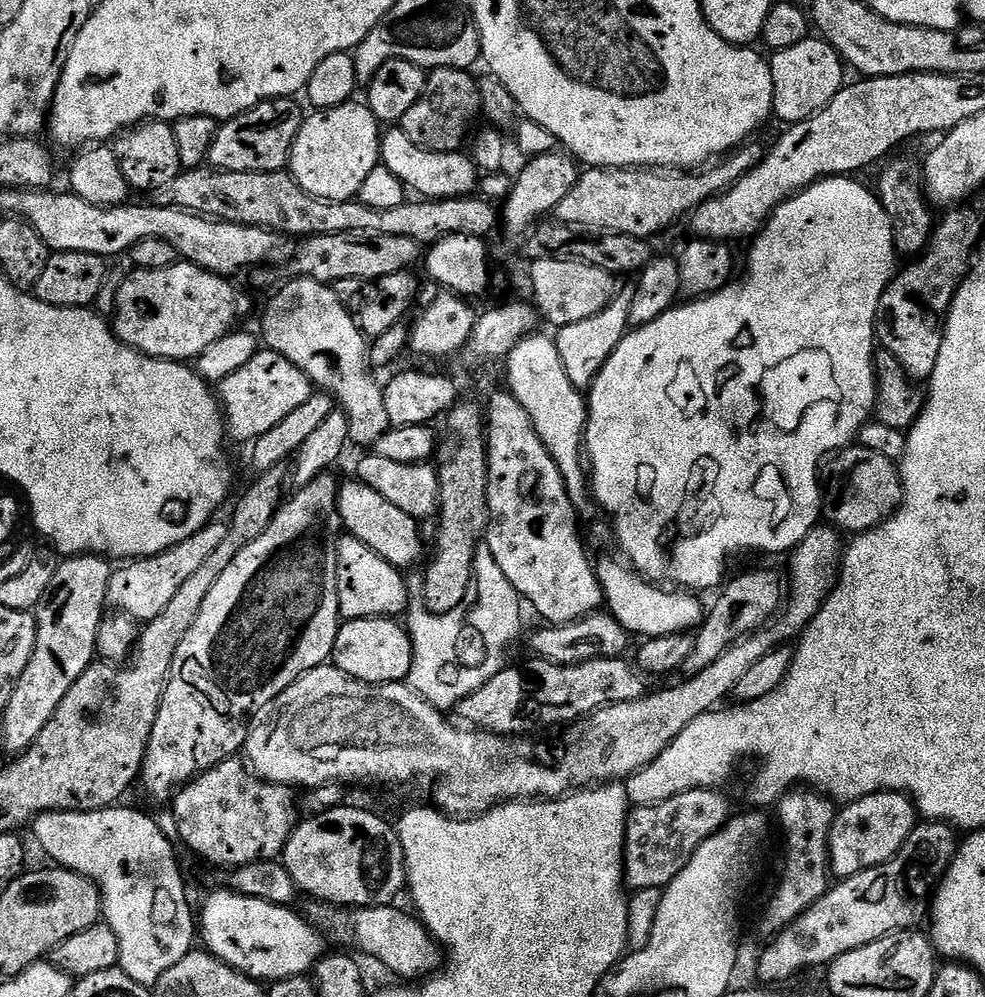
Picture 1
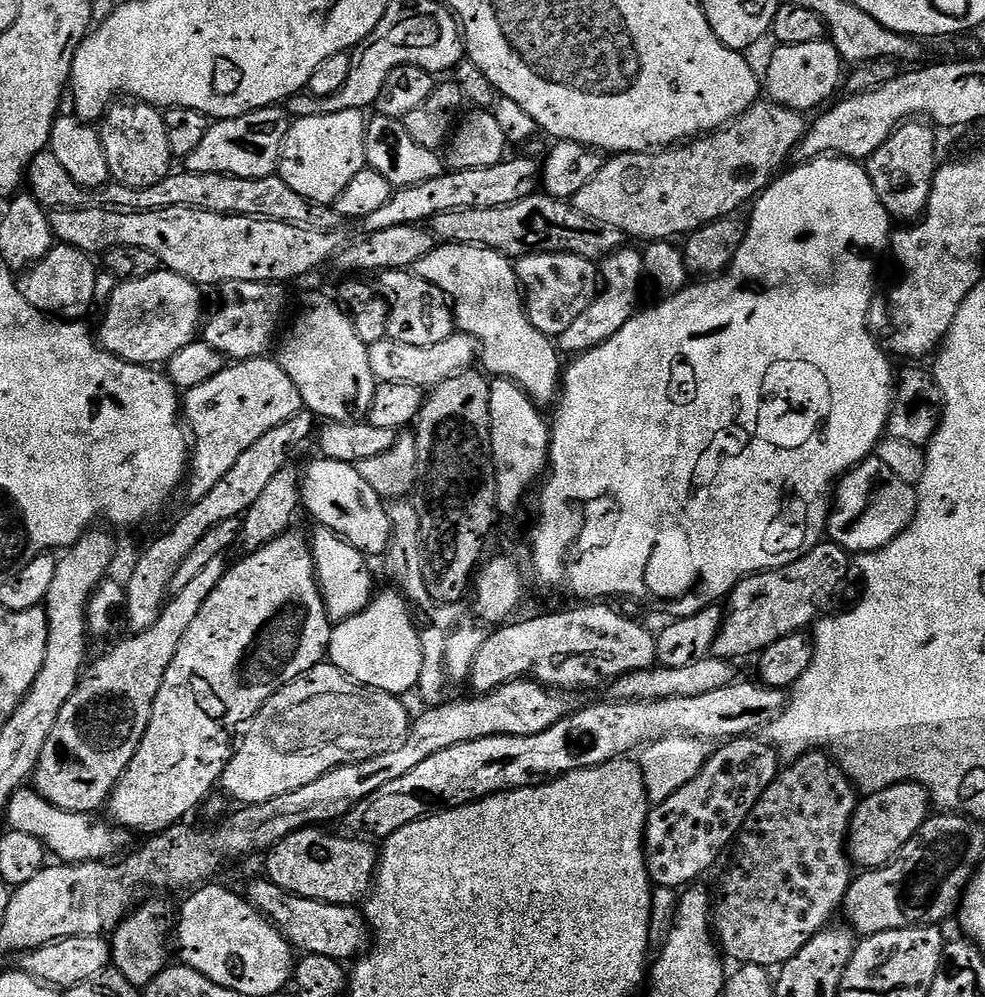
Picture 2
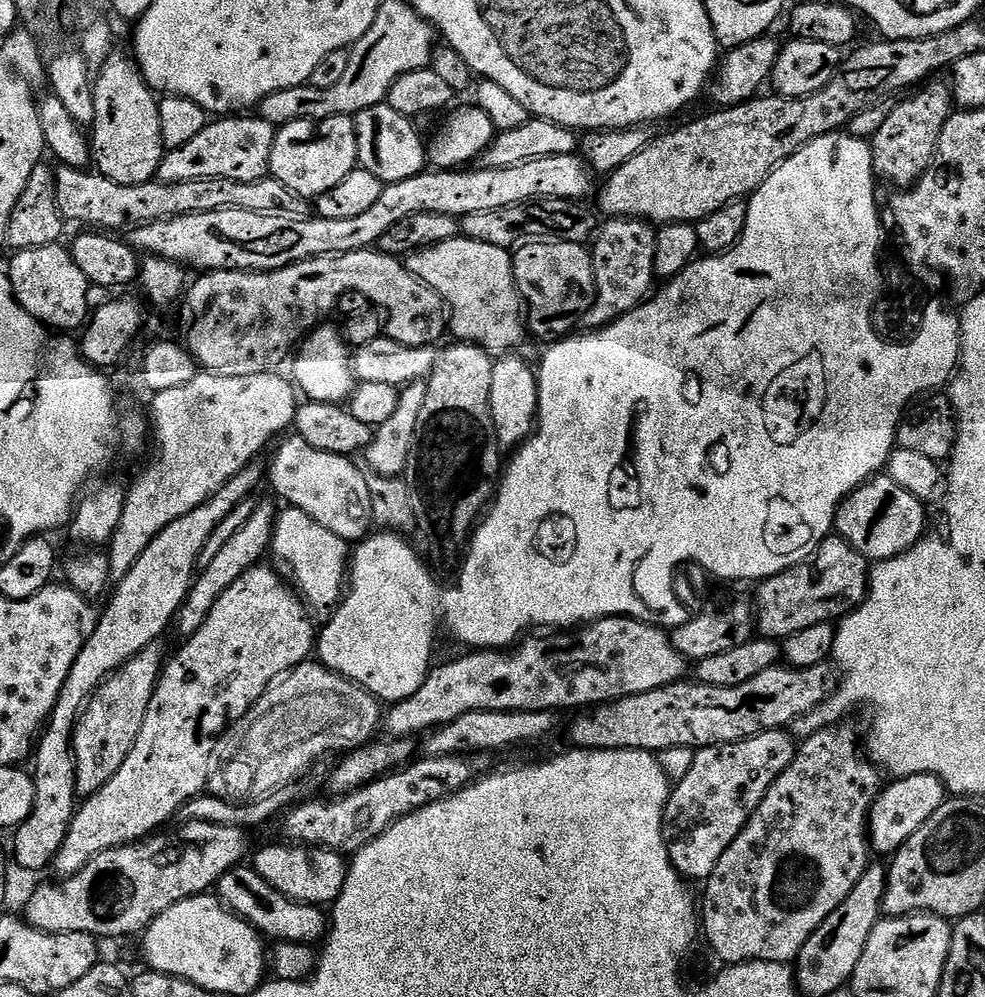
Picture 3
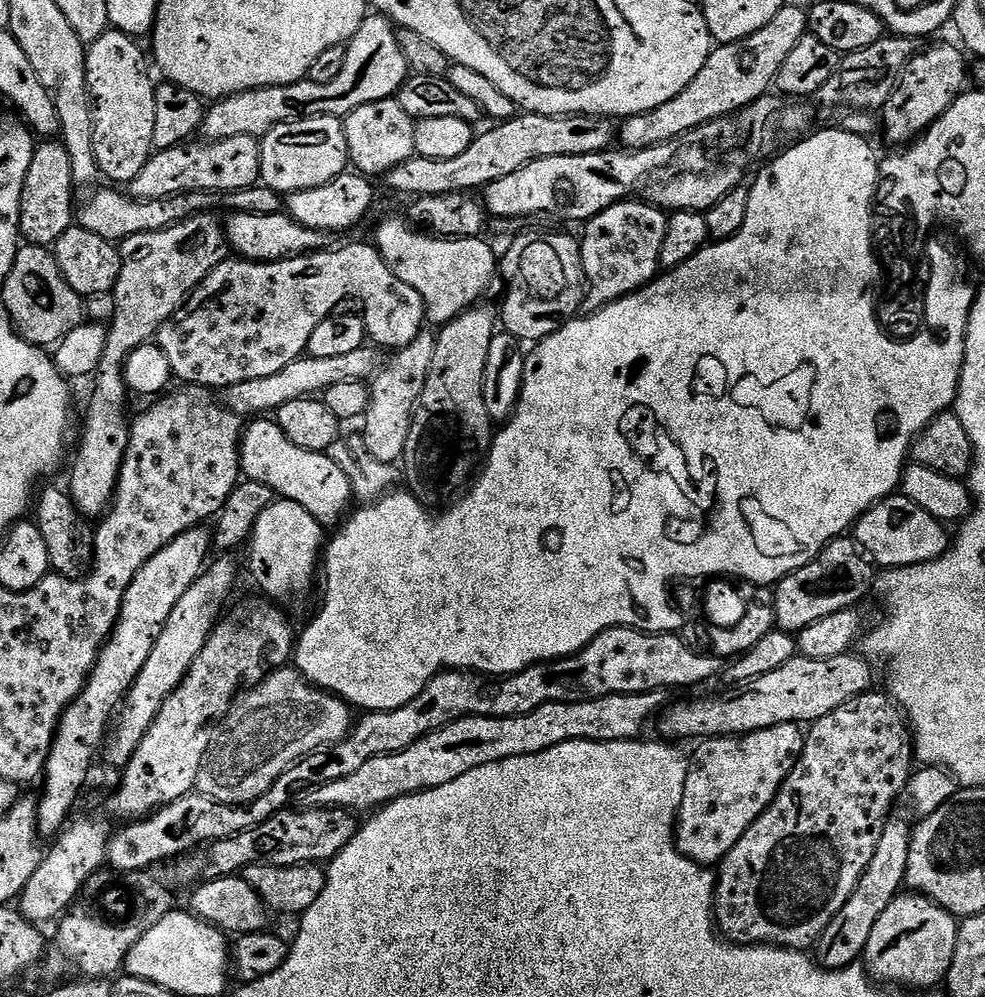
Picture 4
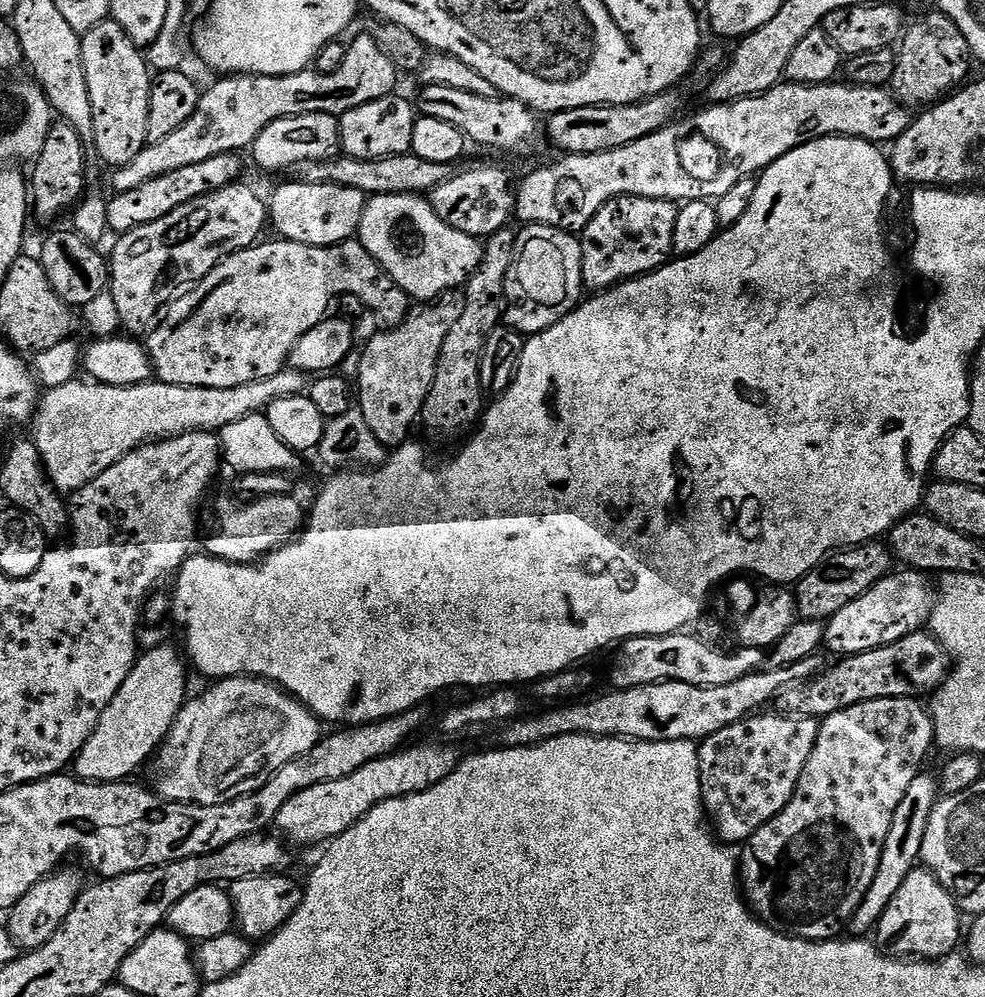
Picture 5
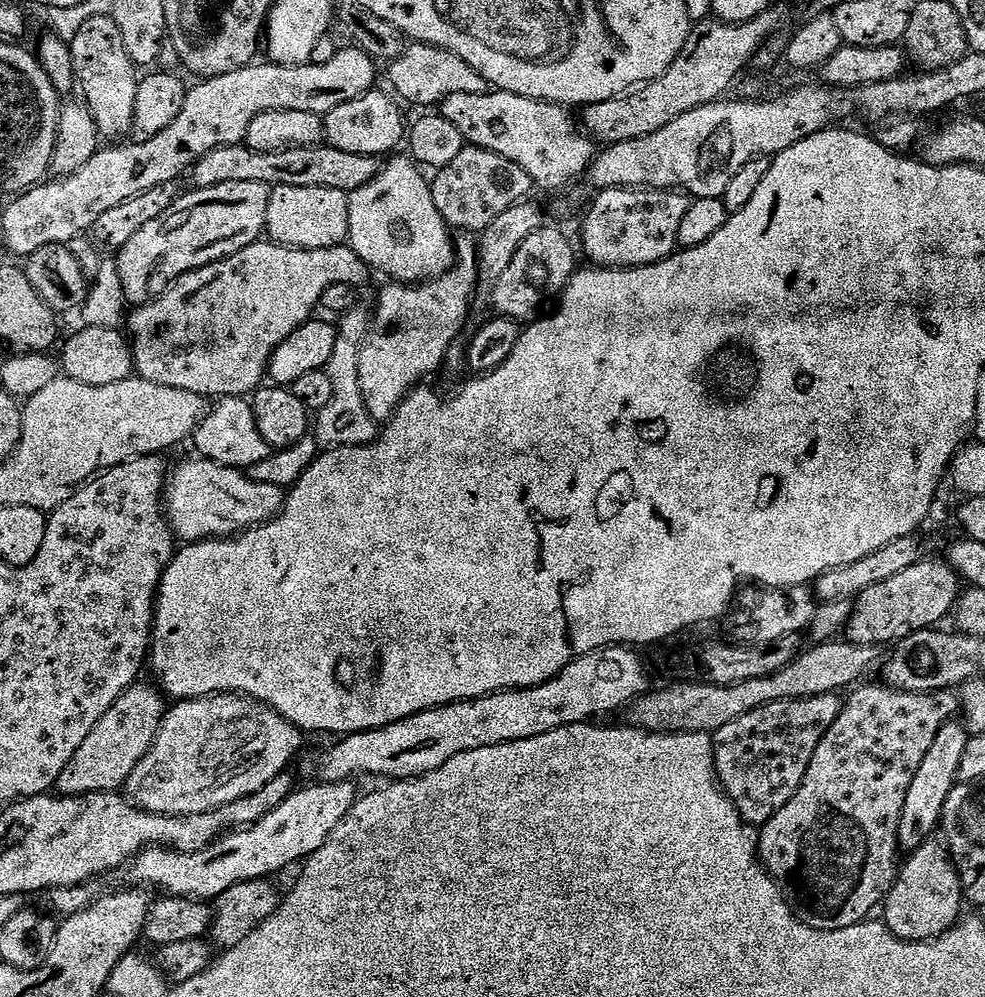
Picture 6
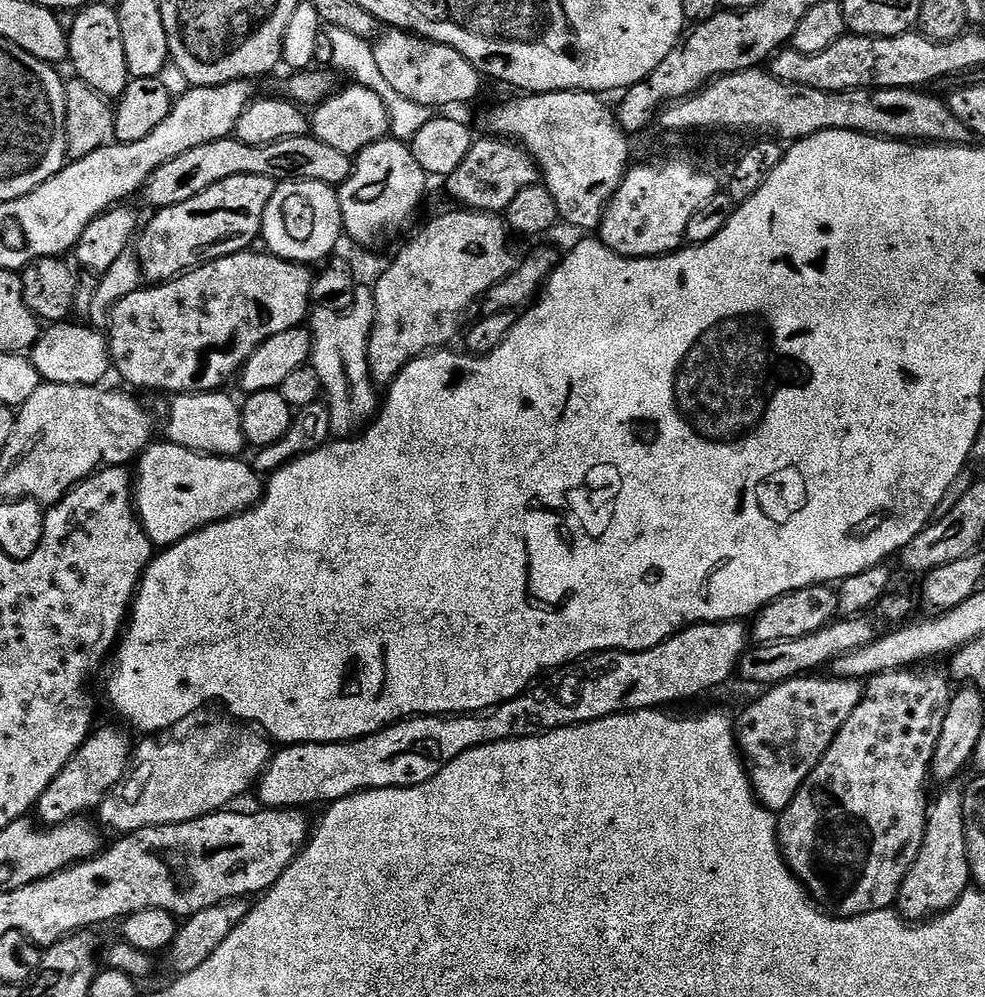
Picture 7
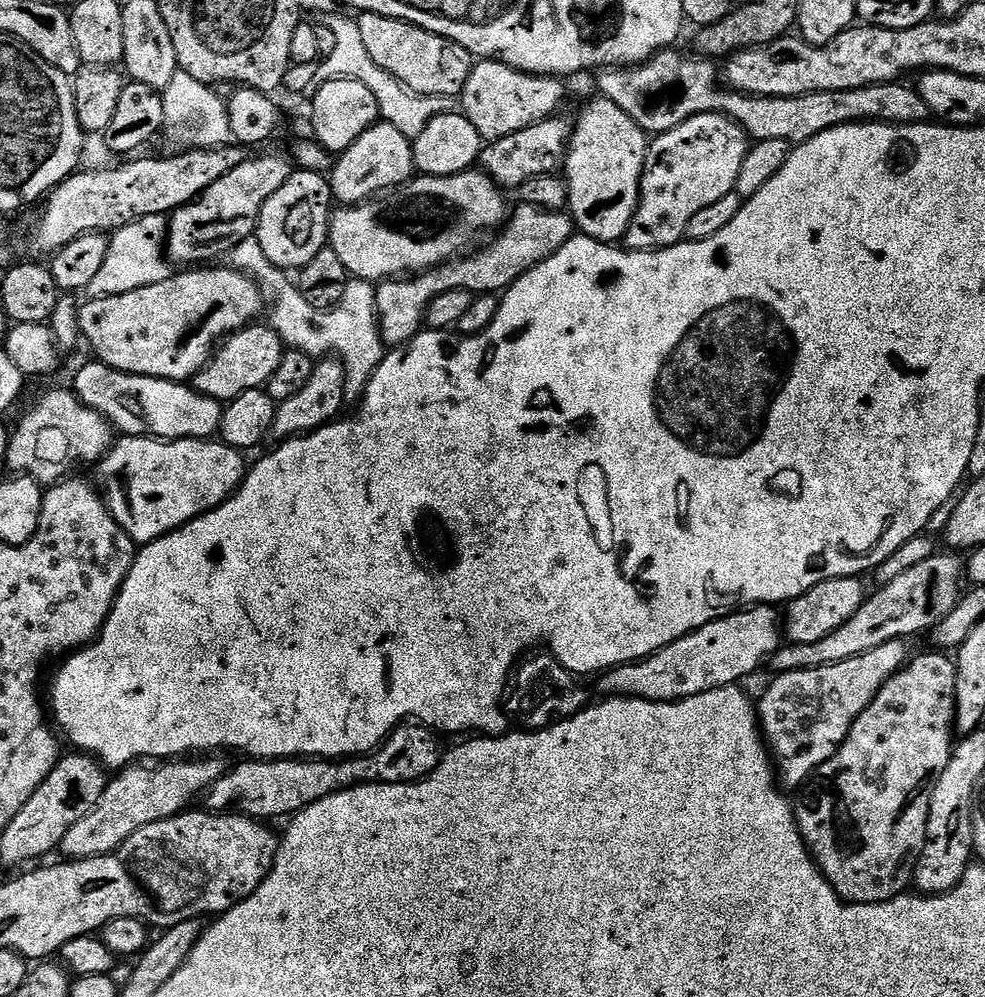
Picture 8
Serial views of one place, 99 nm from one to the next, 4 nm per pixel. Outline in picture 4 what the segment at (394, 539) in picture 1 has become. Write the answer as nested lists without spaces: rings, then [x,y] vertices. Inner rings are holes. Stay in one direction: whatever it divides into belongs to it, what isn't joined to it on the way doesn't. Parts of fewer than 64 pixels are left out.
[[[256,418],[252,422],[249,428],[247,425],[243,429],[240,441],[241,473],[254,482],[262,482],[262,486],[270,486],[277,497],[298,502],[302,510],[310,510],[310,514],[314,514],[319,524],[331,526],[336,519],[339,521],[349,511],[348,503],[354,500],[352,483],[346,474],[342,474],[342,470],[338,470],[338,466],[334,466],[334,462],[325,453],[294,446],[294,442],[282,434],[275,419]]]

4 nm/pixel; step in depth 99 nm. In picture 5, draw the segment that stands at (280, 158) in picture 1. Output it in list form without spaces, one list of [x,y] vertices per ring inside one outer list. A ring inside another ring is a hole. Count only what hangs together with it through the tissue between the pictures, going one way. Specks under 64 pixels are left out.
[[[234,152],[218,154],[214,158],[206,158],[206,162],[194,162],[192,166],[181,166],[178,170],[170,170],[168,174],[162,174],[158,178],[150,178],[150,182],[134,190],[116,192],[114,198],[107,201],[109,229],[113,233],[116,231],[116,234],[123,234],[143,224],[158,222],[158,218],[166,218],[166,214],[178,210],[178,206],[186,206],[186,202],[194,198],[209,196],[211,192],[237,183],[241,179],[240,171],[244,168],[240,159]]]

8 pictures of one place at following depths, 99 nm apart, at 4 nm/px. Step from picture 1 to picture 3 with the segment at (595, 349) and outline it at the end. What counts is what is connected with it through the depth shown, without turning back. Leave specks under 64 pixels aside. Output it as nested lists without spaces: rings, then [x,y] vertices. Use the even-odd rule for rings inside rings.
[[[608,218],[599,225],[590,248],[596,291],[592,305],[584,312],[582,324],[585,329],[595,330],[613,324],[619,316],[634,311],[639,304],[649,299],[653,291],[652,280],[657,279],[654,270],[656,233],[657,229],[647,220]]]

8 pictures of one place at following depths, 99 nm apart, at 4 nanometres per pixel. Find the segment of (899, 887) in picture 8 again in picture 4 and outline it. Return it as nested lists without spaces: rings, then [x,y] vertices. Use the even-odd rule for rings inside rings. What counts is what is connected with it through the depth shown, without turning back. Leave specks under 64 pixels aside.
[[[873,690],[864,692],[861,696],[855,696],[850,702],[846,702],[846,706],[838,706],[838,710],[834,710],[834,714],[826,714],[826,718],[815,720],[811,724],[804,737],[804,749],[802,750],[802,754],[798,758],[798,762],[794,766],[792,773],[784,779],[784,784],[778,790],[774,802],[755,820],[755,822],[753,822],[750,826],[750,830],[746,830],[746,834],[742,834],[742,838],[738,838],[734,850],[730,850],[730,854],[726,854],[726,858],[720,861],[718,871],[716,872],[716,906],[714,909],[714,916],[718,921],[719,935],[723,936],[725,940],[734,944],[758,944],[761,946],[794,948],[797,950],[808,950],[808,947],[810,947],[811,949],[813,945],[817,943],[817,940],[819,940],[821,934],[823,934],[826,928],[830,926],[831,920],[835,918],[844,906],[846,906],[847,900],[854,894],[854,890],[858,886],[858,882],[862,878],[863,872],[870,866],[870,860],[874,857],[874,852],[878,847],[879,839],[882,838],[883,828],[886,827],[890,817],[893,815],[894,811],[892,811],[892,807],[895,806],[896,799],[898,799],[900,795],[905,795],[908,781],[911,780],[914,771],[914,737],[912,735],[912,729],[908,723],[908,718],[905,716],[903,708],[892,699],[891,695],[885,694],[883,691],[881,692],[882,693],[880,693],[879,690]]]

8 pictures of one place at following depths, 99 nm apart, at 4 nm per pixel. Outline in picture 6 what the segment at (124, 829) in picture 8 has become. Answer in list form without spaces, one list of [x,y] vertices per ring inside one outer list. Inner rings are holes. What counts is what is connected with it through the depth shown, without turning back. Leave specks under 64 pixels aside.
[[[239,694],[200,696],[196,700],[173,703],[165,711],[158,734],[142,762],[134,766],[122,792],[129,804],[159,816],[193,816],[252,796],[266,782],[289,771],[292,759],[300,752],[300,729],[272,708]]]

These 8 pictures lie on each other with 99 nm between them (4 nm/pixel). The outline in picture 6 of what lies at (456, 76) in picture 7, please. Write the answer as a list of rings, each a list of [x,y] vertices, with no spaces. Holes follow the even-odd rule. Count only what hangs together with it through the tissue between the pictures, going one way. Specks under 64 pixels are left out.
[[[412,42],[404,49],[397,60],[387,65],[388,80],[392,83],[391,91],[405,105],[421,104],[424,110],[439,105],[450,94],[482,94],[489,91],[489,84],[474,70],[474,66],[467,64],[458,54],[447,52],[444,48],[435,48],[432,44]]]

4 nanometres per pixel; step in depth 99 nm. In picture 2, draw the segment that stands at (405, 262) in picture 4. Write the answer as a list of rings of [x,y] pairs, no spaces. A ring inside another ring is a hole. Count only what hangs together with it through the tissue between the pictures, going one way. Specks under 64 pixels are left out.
[[[441,243],[433,252],[426,254],[426,258],[417,262],[414,271],[426,282],[444,291],[454,309],[455,327],[476,339],[479,363],[484,363],[483,371],[489,377],[512,380],[538,406],[552,406],[557,403],[562,391],[562,356],[557,345],[530,322],[520,280],[509,257],[492,248],[473,244]]]

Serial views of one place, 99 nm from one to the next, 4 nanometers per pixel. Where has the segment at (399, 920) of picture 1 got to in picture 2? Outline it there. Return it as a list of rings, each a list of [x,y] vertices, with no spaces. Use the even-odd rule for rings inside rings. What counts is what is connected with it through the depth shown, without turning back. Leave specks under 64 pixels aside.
[[[264,876],[250,881],[244,894],[283,933],[293,949],[301,953],[322,954],[326,958],[352,962],[365,955],[373,943],[374,936],[367,926],[364,914],[353,905],[302,898],[282,890]]]

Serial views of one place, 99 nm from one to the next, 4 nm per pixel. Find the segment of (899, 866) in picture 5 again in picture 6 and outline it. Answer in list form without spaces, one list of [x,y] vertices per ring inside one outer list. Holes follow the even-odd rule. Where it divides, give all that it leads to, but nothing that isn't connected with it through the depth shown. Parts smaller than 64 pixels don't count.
[[[949,720],[938,732],[934,743],[930,746],[914,779],[910,782],[909,793],[906,794],[902,808],[902,819],[899,823],[899,846],[903,853],[911,854],[935,835],[946,804],[946,798],[955,788],[958,770],[961,768],[962,755],[965,754],[966,742],[969,738],[967,727],[958,720]]]

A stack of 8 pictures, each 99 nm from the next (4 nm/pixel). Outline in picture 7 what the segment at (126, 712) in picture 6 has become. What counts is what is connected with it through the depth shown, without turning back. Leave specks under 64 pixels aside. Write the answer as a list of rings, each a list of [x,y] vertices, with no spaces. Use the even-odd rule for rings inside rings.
[[[97,727],[87,742],[76,751],[74,758],[66,762],[58,778],[54,778],[50,786],[46,786],[38,805],[38,813],[40,812],[41,816],[39,819],[45,825],[61,824],[73,818],[83,817],[91,808],[92,811],[99,809],[109,790],[123,778],[134,751],[134,744],[133,741],[128,741],[127,734],[123,732],[125,729],[120,728]]]

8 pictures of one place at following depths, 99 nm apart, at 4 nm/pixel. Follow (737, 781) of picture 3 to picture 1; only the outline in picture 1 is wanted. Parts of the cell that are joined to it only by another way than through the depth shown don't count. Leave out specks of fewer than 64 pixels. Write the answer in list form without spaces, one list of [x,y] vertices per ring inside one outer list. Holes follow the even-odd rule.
[[[699,788],[661,804],[642,804],[629,811],[624,835],[624,878],[629,889],[637,888],[640,892],[648,892],[651,888],[663,890],[682,874],[698,846],[734,815],[734,809],[722,793],[714,788]]]

